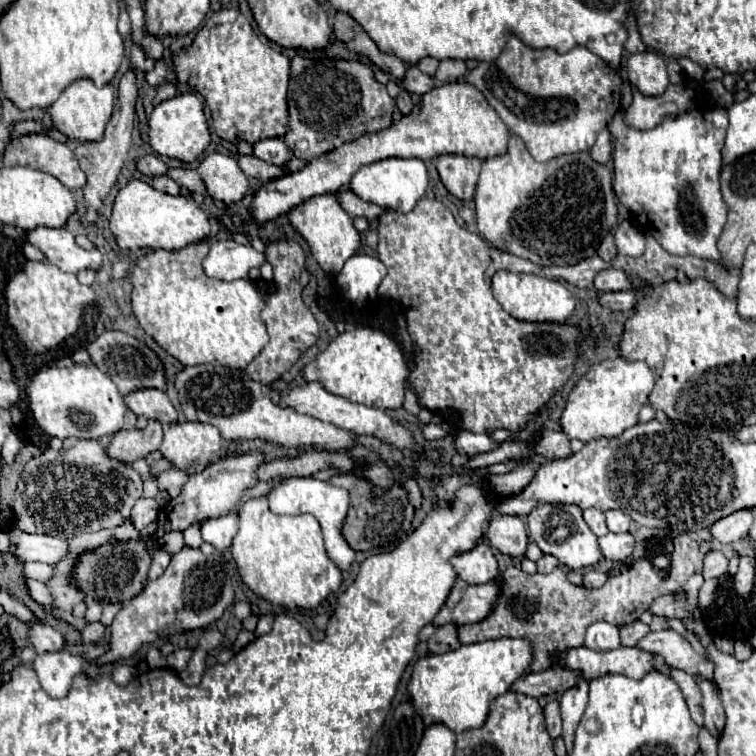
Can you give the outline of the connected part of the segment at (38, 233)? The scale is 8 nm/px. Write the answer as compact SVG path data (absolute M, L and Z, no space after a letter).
M36 227L26 231L28 243L40 249L46 259L68 273L78 273L80 269L92 267L100 269L102 253L98 249L86 251L76 245L74 235L66 229L50 229L50 227Z

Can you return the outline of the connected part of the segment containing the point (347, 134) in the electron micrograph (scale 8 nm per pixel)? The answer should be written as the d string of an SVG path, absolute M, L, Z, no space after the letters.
M296 55L292 59L290 71L290 89L288 89L288 111L290 111L290 133L284 135L284 143L292 149L296 157L302 161L312 161L346 141L354 141L364 133L376 133L388 129L392 125L394 101L388 97L386 87L374 79L372 67L360 61L312 61Z

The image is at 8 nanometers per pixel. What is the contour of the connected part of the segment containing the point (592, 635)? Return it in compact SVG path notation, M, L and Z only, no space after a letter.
M596 621L586 631L586 643L584 645L588 649L594 649L594 651L618 649L618 647L622 647L622 643L620 643L620 629L616 625L610 625L610 623Z

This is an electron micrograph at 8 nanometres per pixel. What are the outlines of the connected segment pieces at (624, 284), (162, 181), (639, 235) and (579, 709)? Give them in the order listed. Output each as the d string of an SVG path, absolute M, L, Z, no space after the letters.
M608 267L594 277L594 287L598 291L626 291L630 289L630 281L624 271Z
M166 175L154 177L154 179L152 179L152 187L158 189L158 191L164 191L164 193L168 193L168 195L180 195L180 191L182 191L182 189L180 189L170 177L166 177Z
M622 221L614 233L614 239L616 239L618 253L622 255L640 257L646 251L646 237L632 221Z
M580 681L574 689L568 689L560 699L560 713L562 713L562 739L570 747L574 741L574 731L584 715L588 703L588 681Z

